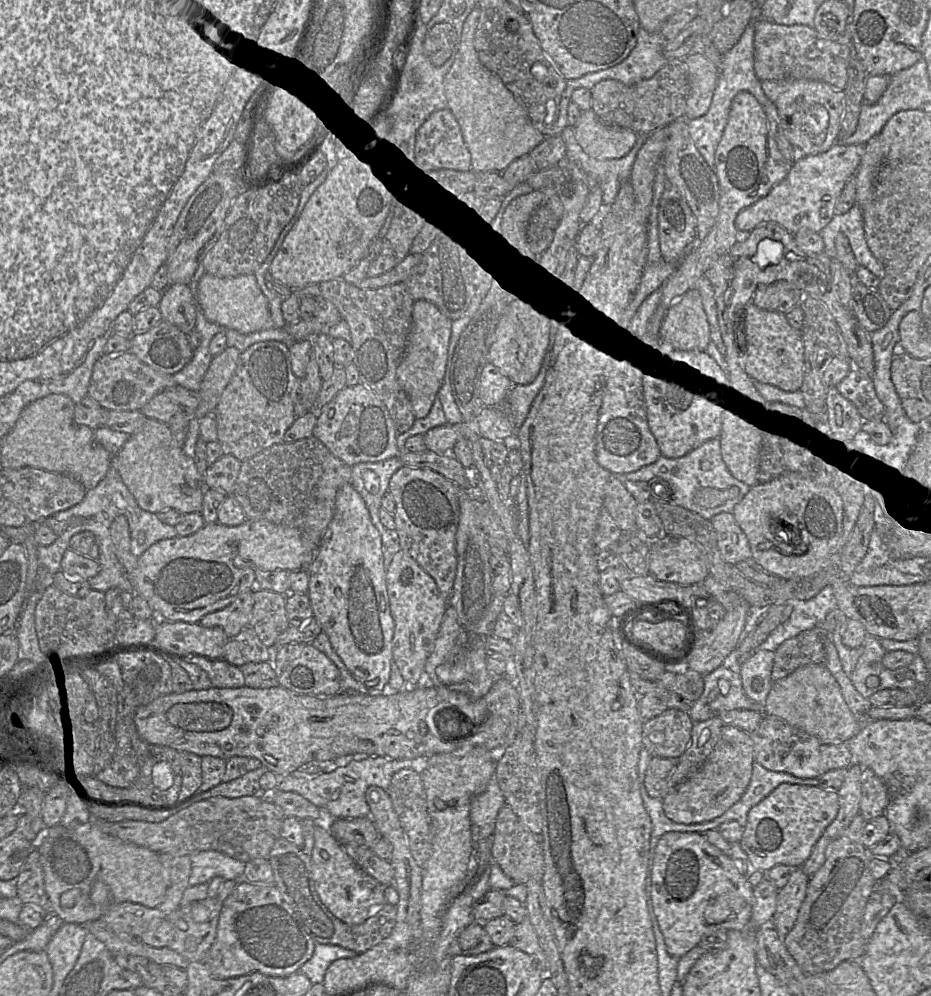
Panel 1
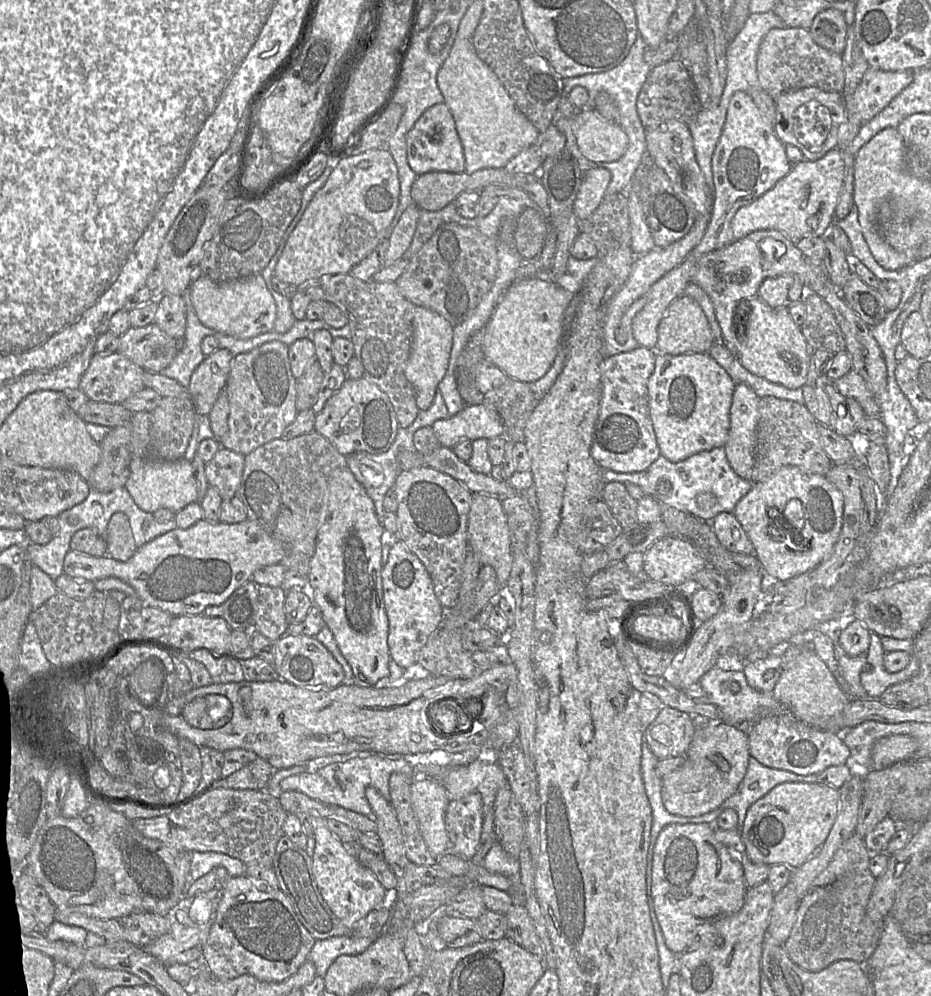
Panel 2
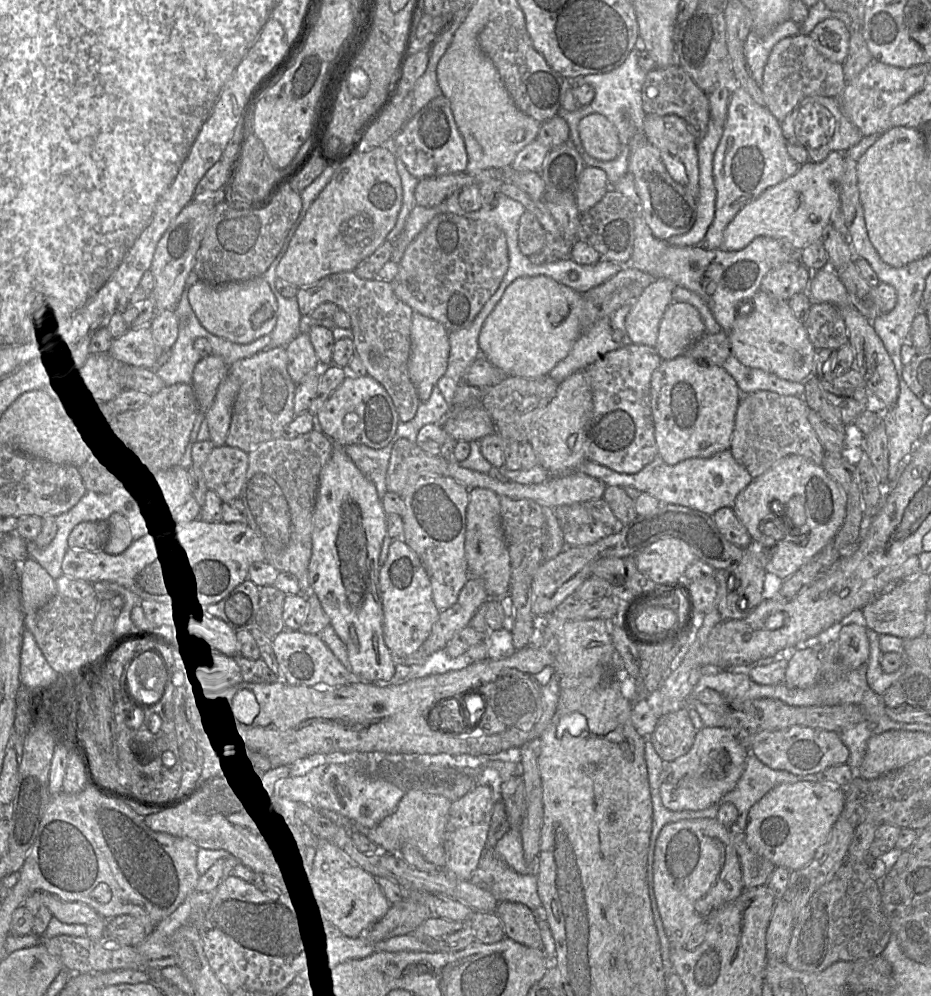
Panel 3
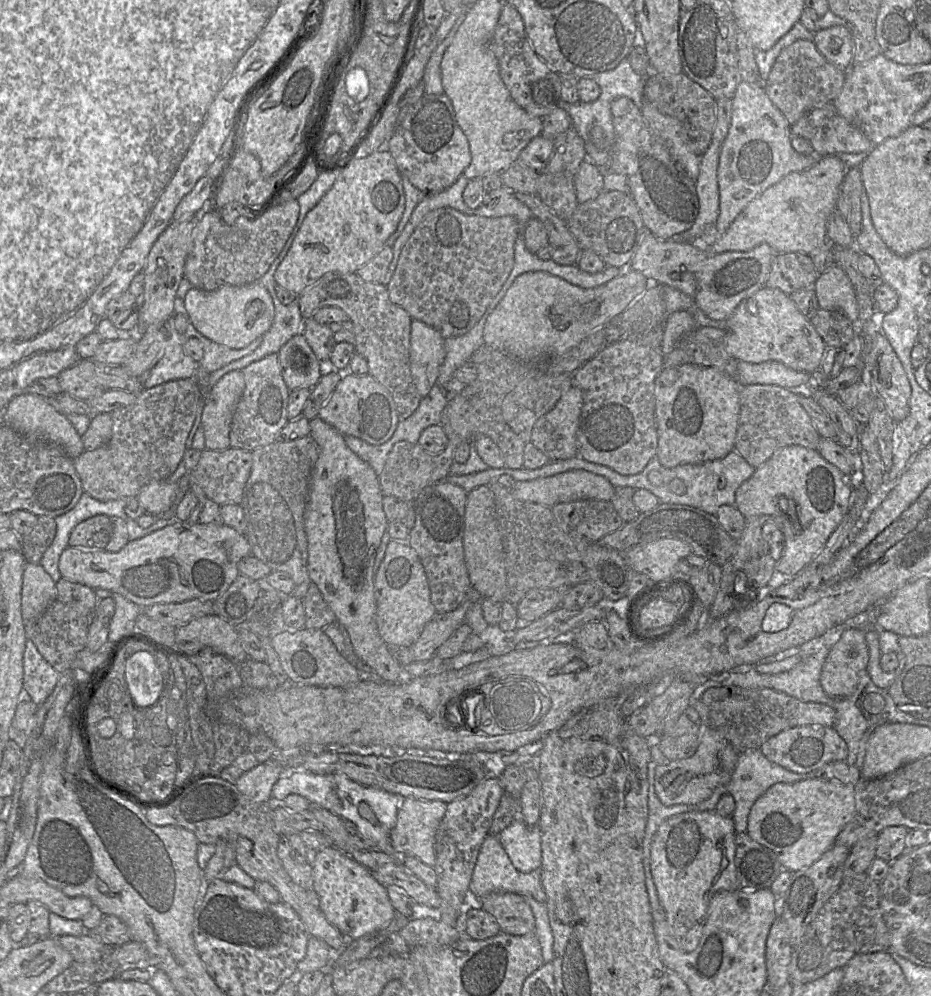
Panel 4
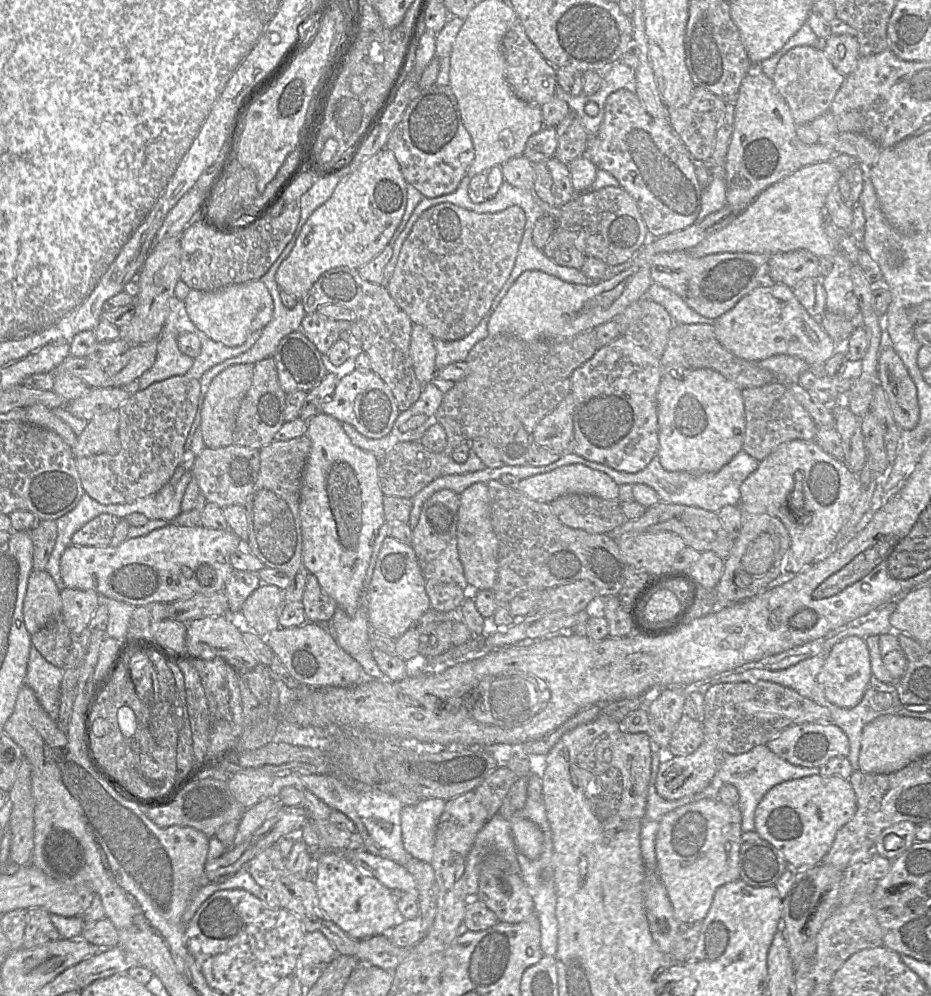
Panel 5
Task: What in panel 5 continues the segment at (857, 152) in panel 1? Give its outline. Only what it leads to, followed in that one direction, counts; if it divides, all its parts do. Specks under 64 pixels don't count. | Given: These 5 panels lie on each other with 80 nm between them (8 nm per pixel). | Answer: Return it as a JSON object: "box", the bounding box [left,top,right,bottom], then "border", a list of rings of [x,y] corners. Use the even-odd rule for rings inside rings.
{"box":[687,161,841,257],"border":[[[830,161],[800,168],[767,187],[730,224],[687,252],[693,257],[703,257],[723,252],[772,255],[804,249],[817,257],[832,257],[834,252],[824,228],[825,203],[841,174]]]}

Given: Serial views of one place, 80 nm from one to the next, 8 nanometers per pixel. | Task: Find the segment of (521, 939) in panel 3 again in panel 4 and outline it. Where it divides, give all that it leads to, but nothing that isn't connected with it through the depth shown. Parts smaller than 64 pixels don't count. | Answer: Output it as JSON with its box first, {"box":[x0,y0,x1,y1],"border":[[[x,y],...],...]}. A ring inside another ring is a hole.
{"box":[476,892,535,936],"border":[[[509,892],[490,893],[476,901],[498,922],[501,931],[516,936],[535,932],[535,918],[526,898]]]}

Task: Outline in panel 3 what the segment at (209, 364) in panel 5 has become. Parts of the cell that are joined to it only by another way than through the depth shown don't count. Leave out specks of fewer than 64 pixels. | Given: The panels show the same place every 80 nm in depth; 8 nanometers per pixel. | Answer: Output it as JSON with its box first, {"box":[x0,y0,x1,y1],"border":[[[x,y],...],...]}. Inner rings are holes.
{"box":[206,334,271,366],"border":[[[207,334],[206,338],[211,347],[212,355],[219,356],[227,366],[237,360],[249,358],[264,350],[271,342],[270,335],[265,335],[249,344],[237,344],[224,338]]]}

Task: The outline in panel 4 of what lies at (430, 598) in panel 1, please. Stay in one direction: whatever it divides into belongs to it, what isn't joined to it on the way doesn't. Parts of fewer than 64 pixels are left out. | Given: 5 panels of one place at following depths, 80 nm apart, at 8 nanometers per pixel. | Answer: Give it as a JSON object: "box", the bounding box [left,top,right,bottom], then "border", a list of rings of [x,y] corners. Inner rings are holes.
{"box":[374,539,437,647],"border":[[[391,539],[385,556],[374,578],[376,622],[378,632],[385,644],[410,647],[420,636],[425,625],[437,614],[430,600],[430,589],[421,561],[407,542]]]}

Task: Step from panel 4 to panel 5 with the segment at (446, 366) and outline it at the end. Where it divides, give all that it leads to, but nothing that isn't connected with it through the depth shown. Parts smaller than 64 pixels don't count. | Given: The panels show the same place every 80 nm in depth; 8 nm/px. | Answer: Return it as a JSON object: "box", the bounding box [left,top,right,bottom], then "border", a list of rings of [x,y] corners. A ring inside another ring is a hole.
{"box":[434,314,489,370],"border":[[[486,314],[471,333],[459,340],[446,341],[434,338],[436,370],[441,370],[452,363],[465,361],[472,347],[489,335],[487,328],[489,319],[489,315]]]}

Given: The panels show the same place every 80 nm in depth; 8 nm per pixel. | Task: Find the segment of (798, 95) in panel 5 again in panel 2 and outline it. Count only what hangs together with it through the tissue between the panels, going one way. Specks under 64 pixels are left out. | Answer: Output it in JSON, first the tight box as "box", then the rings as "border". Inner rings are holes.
{"box":[757,27,845,100],"border":[[[800,27],[773,28],[764,36],[757,55],[757,74],[761,88],[774,100],[782,93],[808,87],[842,93],[845,84],[842,55],[819,46],[810,31]]]}

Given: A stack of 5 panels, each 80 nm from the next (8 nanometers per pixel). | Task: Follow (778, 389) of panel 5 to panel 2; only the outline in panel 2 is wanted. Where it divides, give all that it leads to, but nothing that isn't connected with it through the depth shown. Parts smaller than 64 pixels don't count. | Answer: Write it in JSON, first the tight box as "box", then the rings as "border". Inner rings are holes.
{"box":[752,396,833,483],"border":[[[767,396],[760,398],[758,409],[752,483],[766,480],[784,466],[796,466],[806,473],[826,476],[833,463],[822,446],[817,421],[804,404]]]}

